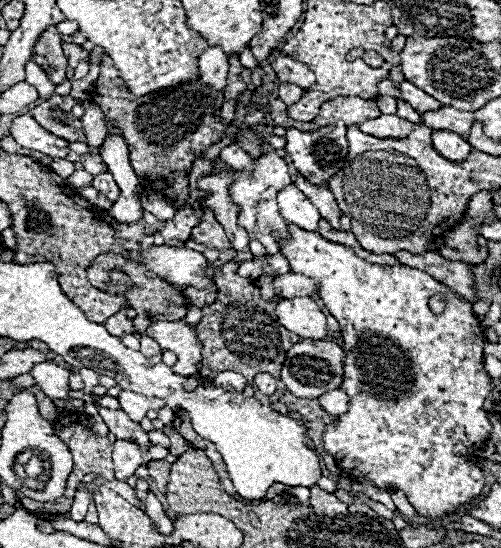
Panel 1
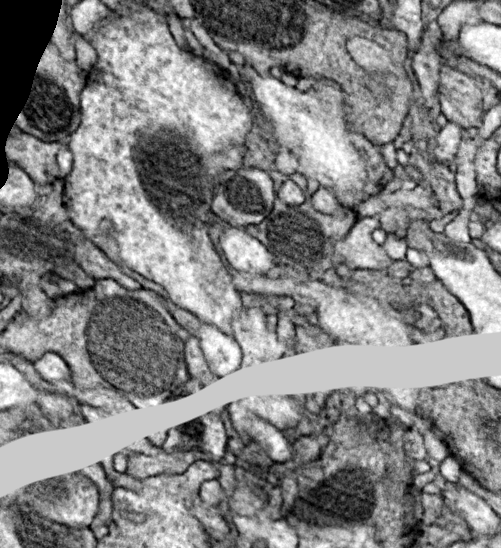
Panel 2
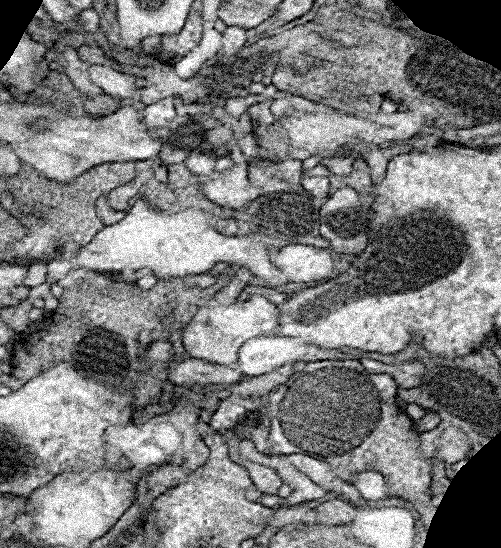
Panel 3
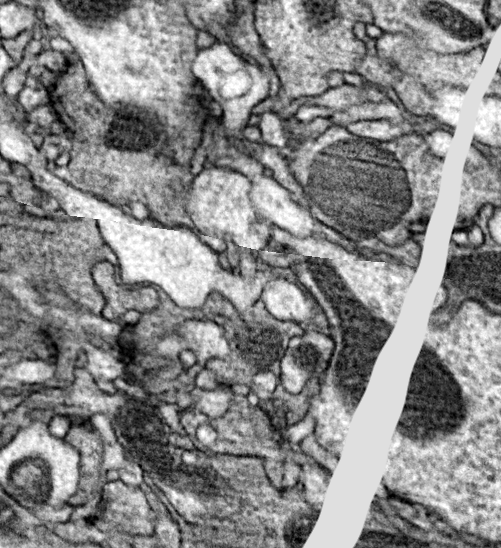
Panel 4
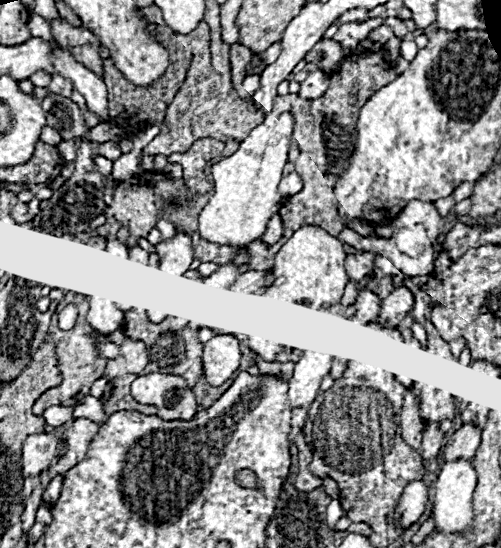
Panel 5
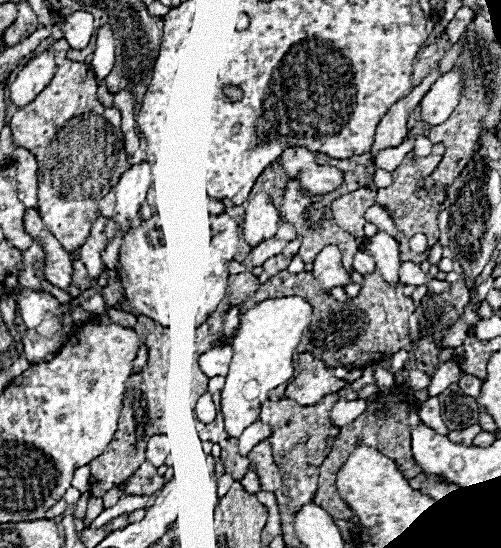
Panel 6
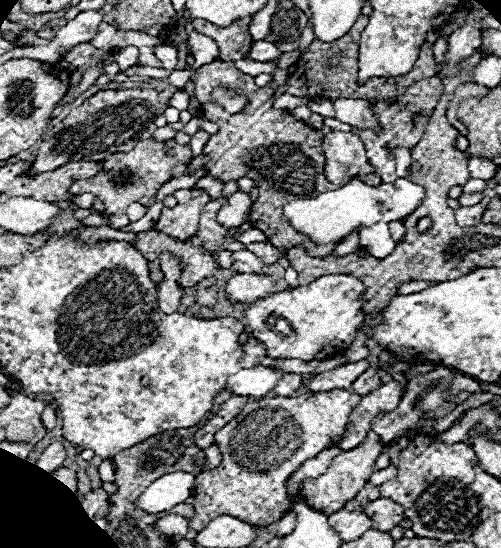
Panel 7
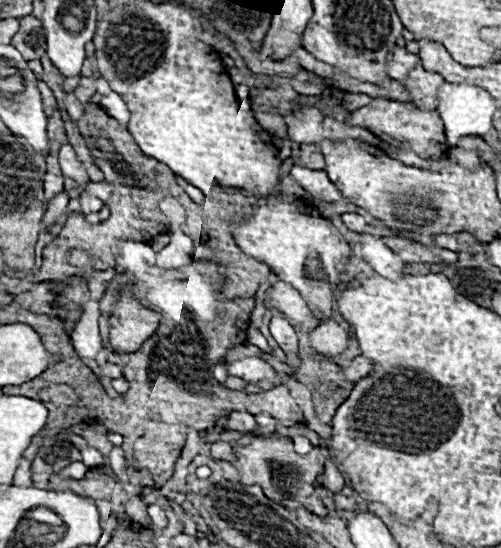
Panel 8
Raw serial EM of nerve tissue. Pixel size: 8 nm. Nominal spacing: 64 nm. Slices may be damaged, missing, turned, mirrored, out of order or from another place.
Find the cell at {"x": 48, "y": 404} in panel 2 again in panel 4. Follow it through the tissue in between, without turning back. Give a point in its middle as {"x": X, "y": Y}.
{"x": 416, "y": 98}

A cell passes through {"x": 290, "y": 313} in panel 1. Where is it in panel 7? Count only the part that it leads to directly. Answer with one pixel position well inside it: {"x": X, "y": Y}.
{"x": 241, "y": 289}

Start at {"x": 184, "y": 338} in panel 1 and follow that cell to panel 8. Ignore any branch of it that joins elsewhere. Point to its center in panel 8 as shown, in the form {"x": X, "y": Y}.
{"x": 252, "y": 370}

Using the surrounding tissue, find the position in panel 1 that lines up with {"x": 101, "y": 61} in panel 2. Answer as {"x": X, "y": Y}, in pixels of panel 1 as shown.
{"x": 476, "y": 465}

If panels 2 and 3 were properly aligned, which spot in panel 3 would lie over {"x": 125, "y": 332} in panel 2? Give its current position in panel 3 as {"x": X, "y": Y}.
{"x": 342, "y": 405}

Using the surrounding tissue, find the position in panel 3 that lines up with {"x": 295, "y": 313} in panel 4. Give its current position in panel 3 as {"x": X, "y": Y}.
{"x": 312, "y": 257}

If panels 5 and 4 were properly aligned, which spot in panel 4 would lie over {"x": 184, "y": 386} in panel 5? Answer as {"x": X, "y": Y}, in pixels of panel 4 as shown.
{"x": 301, "y": 340}

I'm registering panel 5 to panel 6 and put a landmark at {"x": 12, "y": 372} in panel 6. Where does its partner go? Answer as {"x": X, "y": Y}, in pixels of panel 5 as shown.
{"x": 454, "y": 197}

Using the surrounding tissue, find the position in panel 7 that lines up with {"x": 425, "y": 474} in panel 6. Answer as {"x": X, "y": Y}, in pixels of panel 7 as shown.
{"x": 355, "y": 9}

